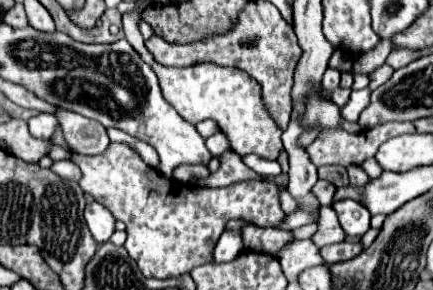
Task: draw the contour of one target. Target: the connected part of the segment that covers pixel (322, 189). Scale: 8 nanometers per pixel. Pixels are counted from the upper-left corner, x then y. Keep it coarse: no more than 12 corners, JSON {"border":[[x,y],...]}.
{"border":[[325,180],[313,186],[321,206],[331,206],[335,192],[333,184]]}

